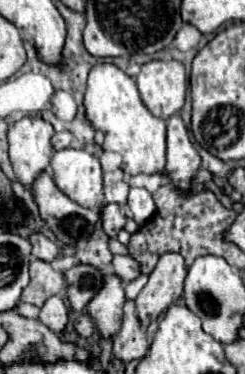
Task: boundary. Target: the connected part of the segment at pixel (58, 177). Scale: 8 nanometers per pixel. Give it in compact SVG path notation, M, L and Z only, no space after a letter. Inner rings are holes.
M64 148L50 160L56 186L84 208L96 208L102 200L102 168L100 160L86 152Z

